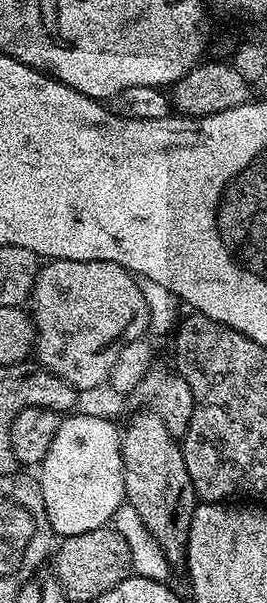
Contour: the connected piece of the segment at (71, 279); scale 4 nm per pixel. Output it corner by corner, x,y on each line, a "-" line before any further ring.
47,260
39,268
38,278
34,281
34,289
28,298
28,312
34,318
38,332
37,364
60,375
64,383
79,391
105,386
124,343
146,337
150,327
148,303
144,303
144,295
140,295
138,277
130,270
107,261

